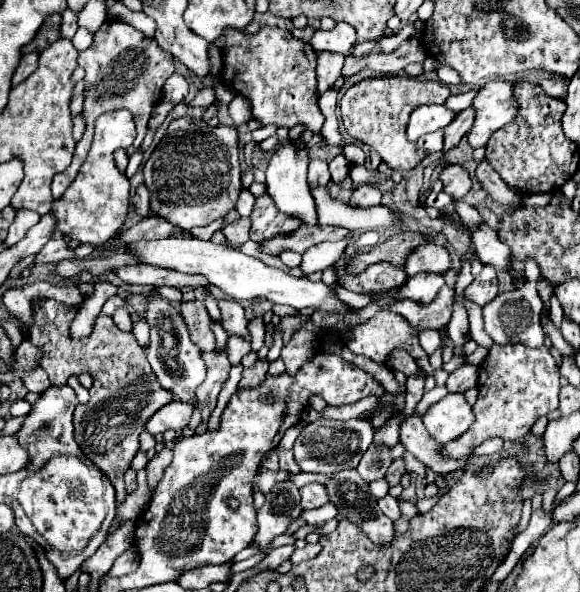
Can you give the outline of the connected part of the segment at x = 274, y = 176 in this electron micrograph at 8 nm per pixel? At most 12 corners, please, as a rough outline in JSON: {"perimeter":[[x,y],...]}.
{"perimeter":[[276,149],[266,169],[280,213],[316,225],[306,151]]}

